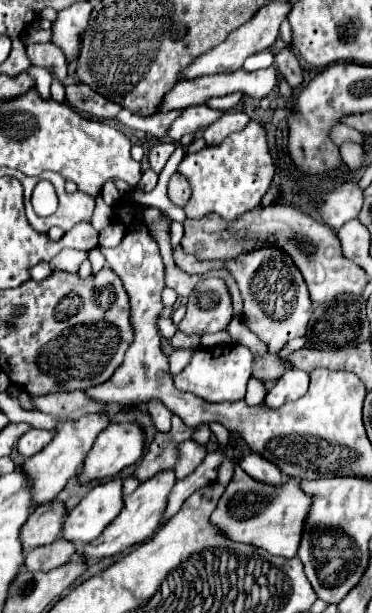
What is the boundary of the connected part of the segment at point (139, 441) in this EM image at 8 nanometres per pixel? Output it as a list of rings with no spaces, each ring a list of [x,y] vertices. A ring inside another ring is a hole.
[[[112,423],[96,439],[86,457],[80,481],[114,477],[120,469],[136,463],[144,453],[146,435],[138,423]]]

